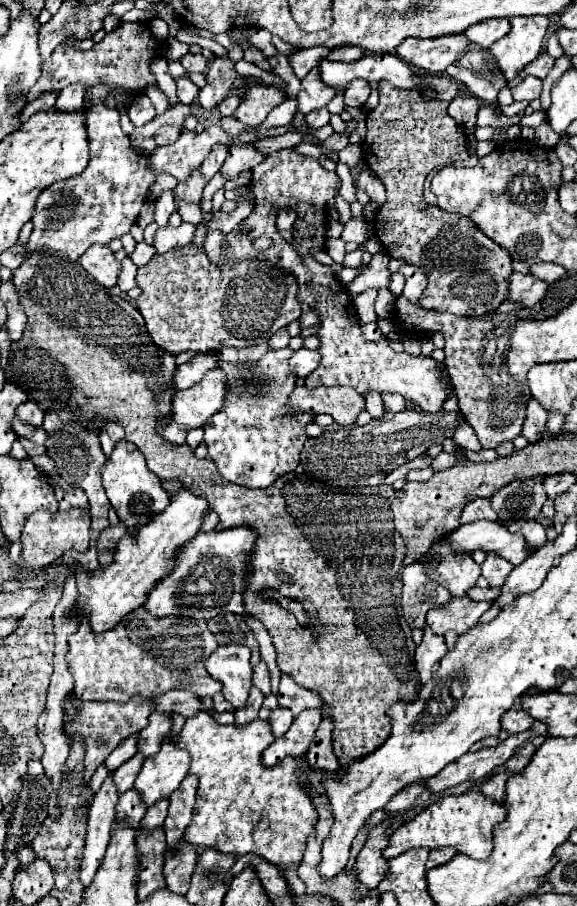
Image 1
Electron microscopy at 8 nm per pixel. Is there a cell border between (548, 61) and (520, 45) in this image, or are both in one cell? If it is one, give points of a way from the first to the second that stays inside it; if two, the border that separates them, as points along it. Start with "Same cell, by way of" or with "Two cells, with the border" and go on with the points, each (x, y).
Two cells, with the border (507, 81), (515, 80), (517, 75), (528, 64), (536, 60), (541, 52)

